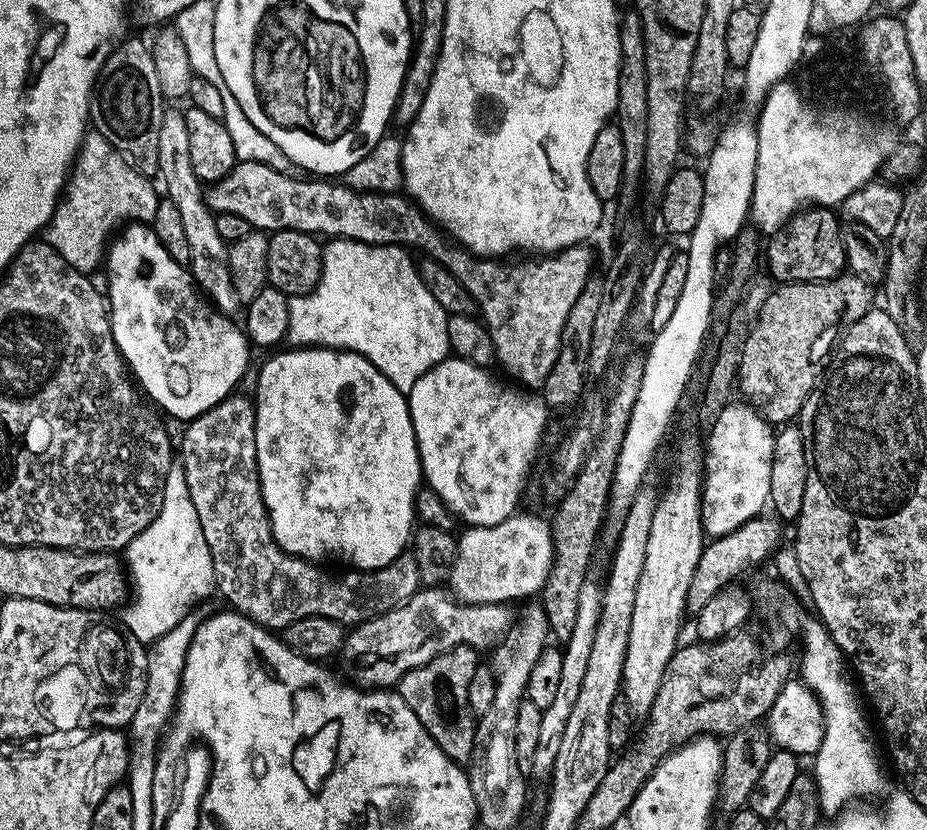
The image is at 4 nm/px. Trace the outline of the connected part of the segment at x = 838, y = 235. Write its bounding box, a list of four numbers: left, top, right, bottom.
[768,206,845,282]

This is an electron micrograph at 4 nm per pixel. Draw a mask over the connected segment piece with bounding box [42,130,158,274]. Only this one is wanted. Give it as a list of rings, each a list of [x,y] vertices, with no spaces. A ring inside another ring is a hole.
[[[85,132],[67,185],[42,233],[43,239],[58,250],[74,270],[92,274],[99,264],[101,267],[106,245],[121,225],[125,222],[150,222],[154,218],[158,194],[152,183],[100,132]]]

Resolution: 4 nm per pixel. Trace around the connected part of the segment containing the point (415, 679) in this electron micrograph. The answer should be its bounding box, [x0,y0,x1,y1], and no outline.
[398,644,478,762]

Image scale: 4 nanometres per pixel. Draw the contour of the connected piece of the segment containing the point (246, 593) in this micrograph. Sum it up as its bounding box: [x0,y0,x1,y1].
[178,395,422,630]

